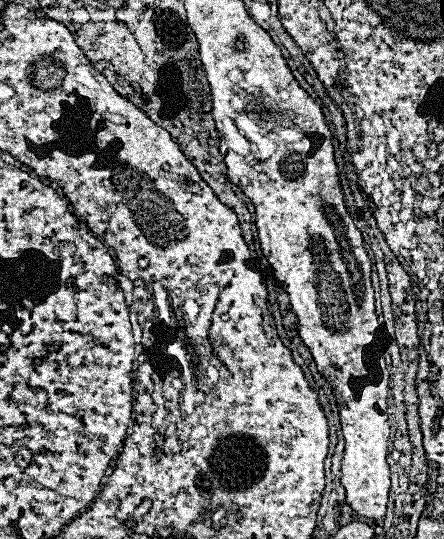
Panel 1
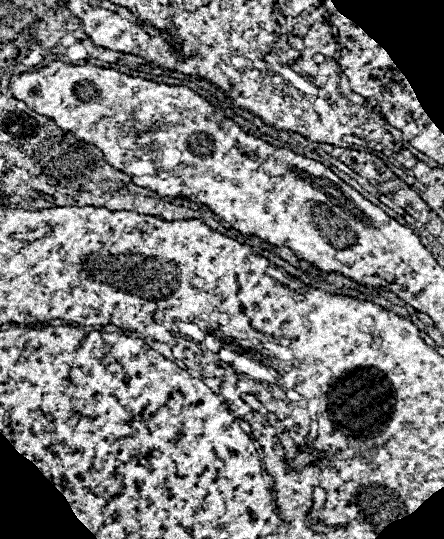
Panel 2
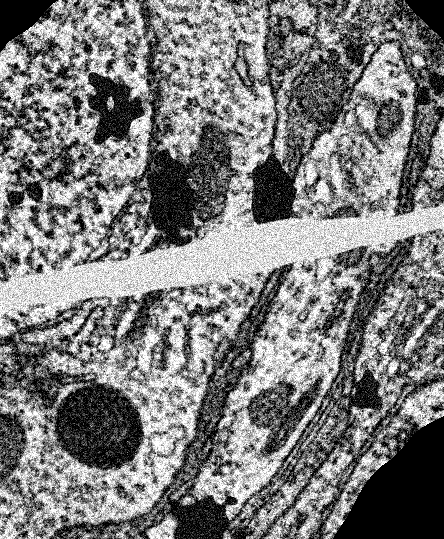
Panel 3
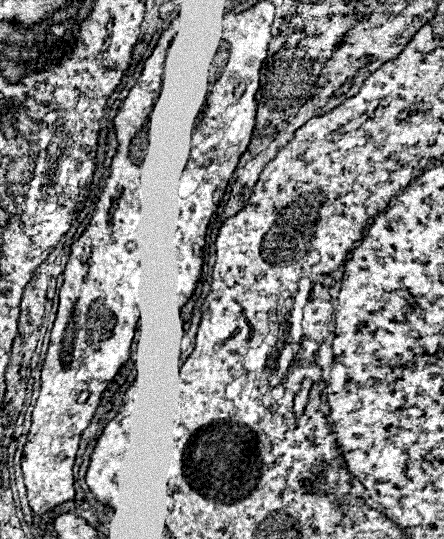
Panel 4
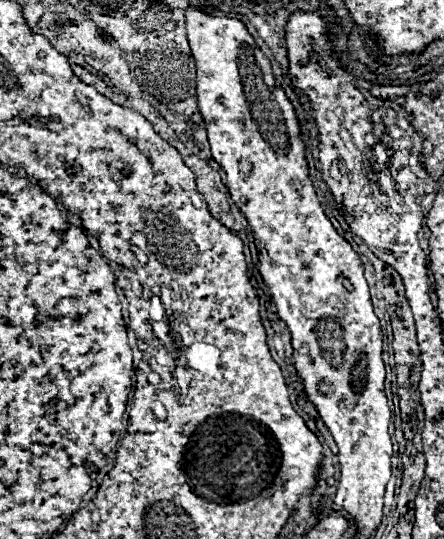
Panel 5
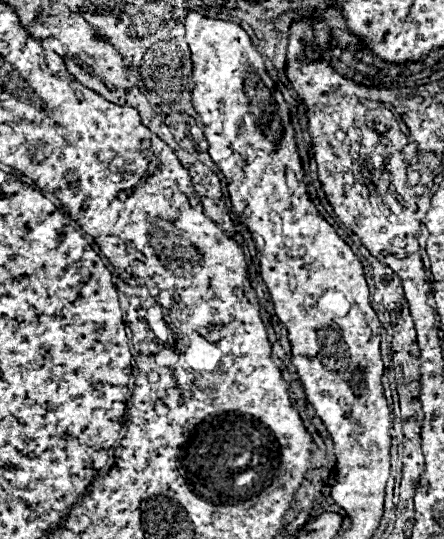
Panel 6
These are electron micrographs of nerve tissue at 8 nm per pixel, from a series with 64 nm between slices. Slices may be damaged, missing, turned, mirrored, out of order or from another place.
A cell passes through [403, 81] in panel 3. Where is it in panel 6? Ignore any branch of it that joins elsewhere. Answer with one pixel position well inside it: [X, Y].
[250, 136]

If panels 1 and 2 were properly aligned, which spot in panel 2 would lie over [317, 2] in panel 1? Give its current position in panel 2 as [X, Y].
[113, 7]

